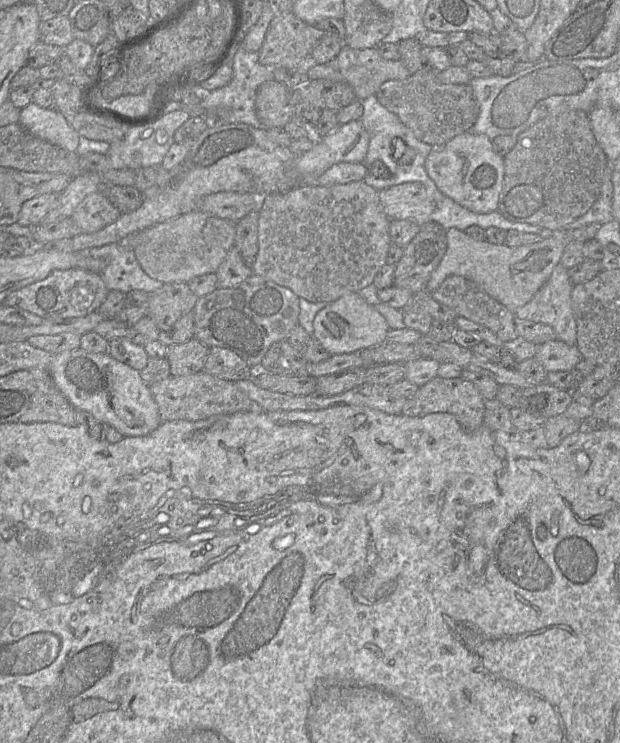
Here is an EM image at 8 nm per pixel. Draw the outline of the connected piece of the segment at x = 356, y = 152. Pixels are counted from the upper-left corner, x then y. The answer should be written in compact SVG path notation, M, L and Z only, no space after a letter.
M360 120L340 125L328 135L317 138L314 147L299 155L295 169L300 177L319 177L337 163L363 163L369 146L370 136Z

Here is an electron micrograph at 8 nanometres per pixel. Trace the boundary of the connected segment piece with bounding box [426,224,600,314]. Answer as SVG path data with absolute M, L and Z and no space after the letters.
M589 224L576 229L558 229L561 231L554 231L548 239L518 247L475 240L465 231L450 228L447 230L447 250L432 272L426 291L432 293L450 275L463 276L515 314L549 279L554 267L560 263L566 245L572 241L586 242L594 238L599 226Z

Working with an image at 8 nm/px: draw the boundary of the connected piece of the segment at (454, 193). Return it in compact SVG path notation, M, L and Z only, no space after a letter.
M465 131L443 146L432 147L425 160L425 169L445 196L476 213L498 210L505 175L504 157L494 150L488 136Z

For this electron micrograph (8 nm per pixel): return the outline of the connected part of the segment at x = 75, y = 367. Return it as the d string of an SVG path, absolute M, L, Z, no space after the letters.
M79 347L53 354L48 372L75 409L89 412L101 424L114 427L123 437L149 435L162 423L158 405L140 371L107 353L90 353Z

